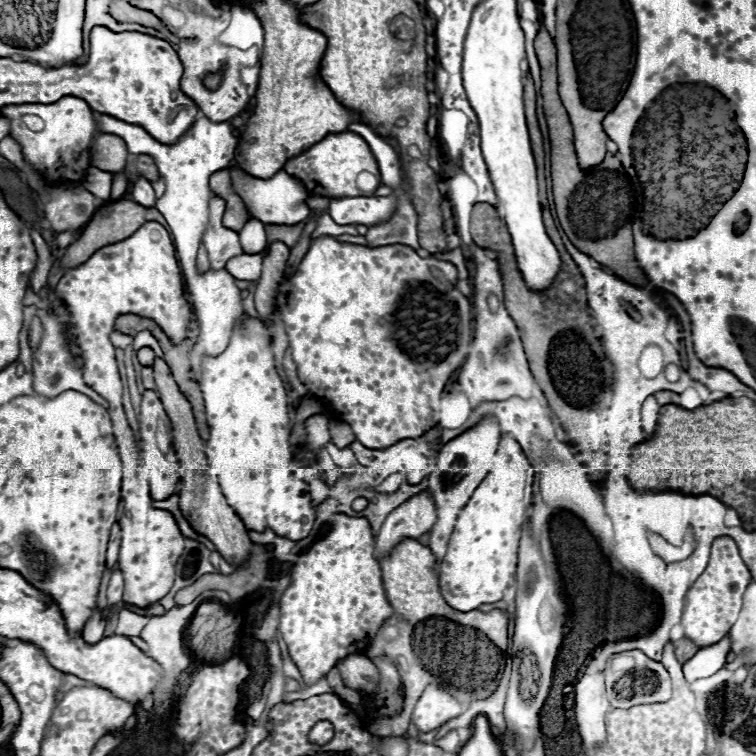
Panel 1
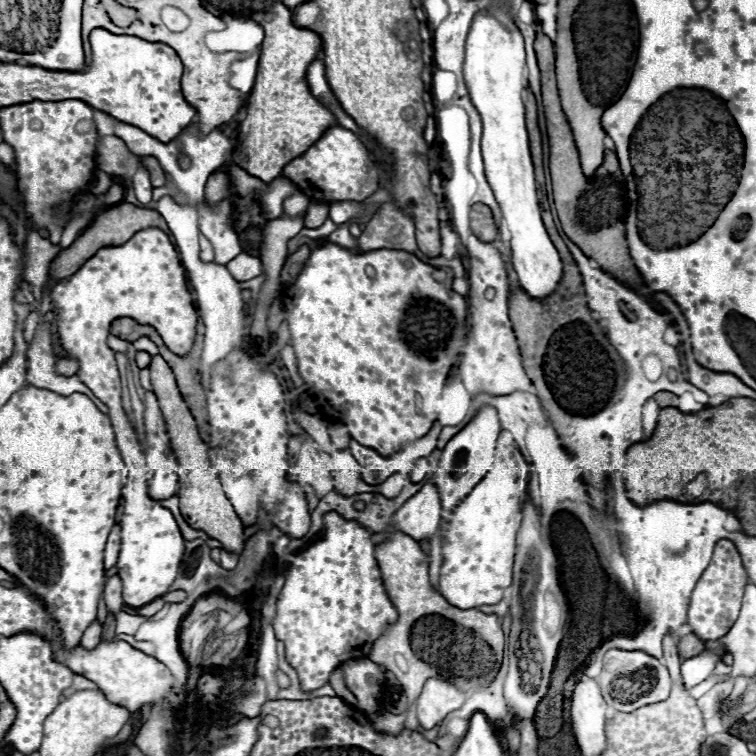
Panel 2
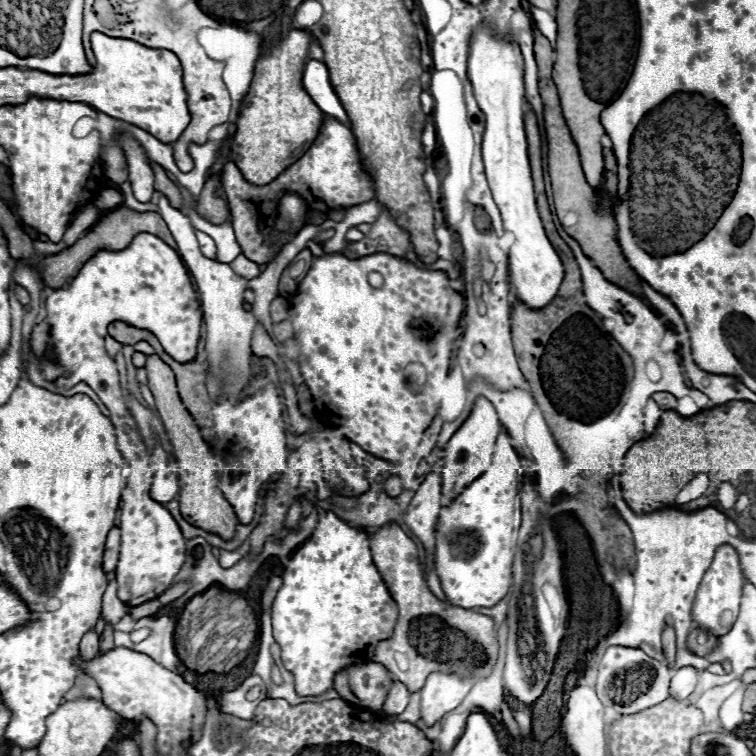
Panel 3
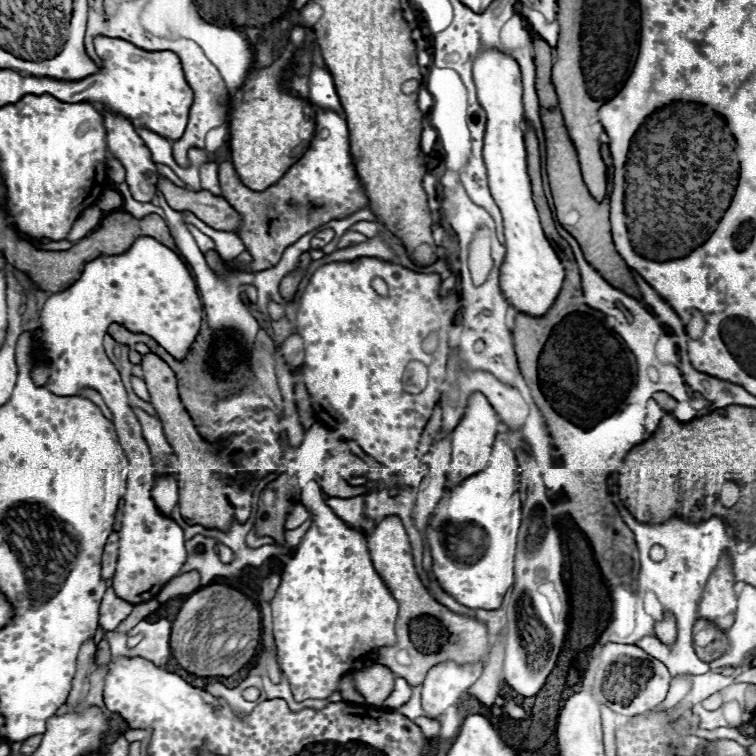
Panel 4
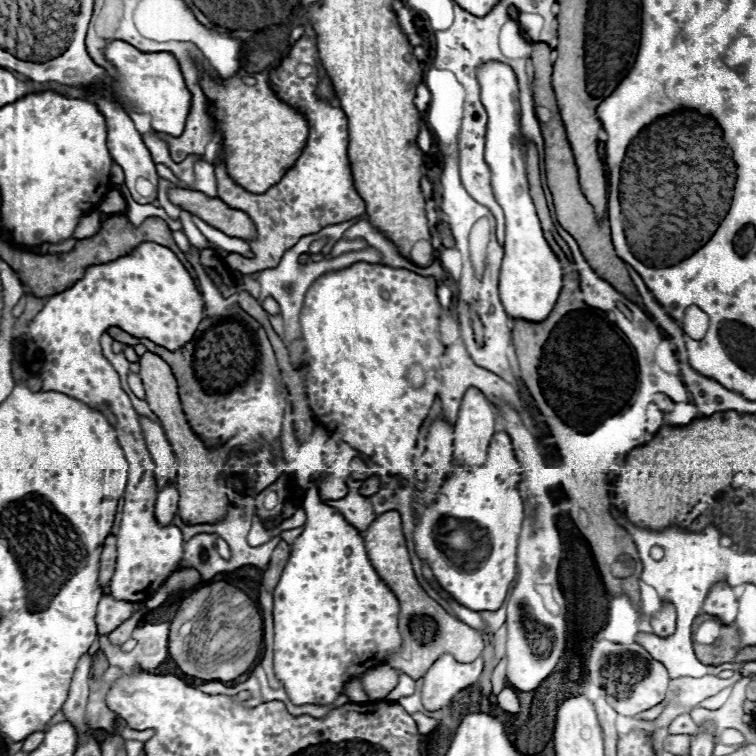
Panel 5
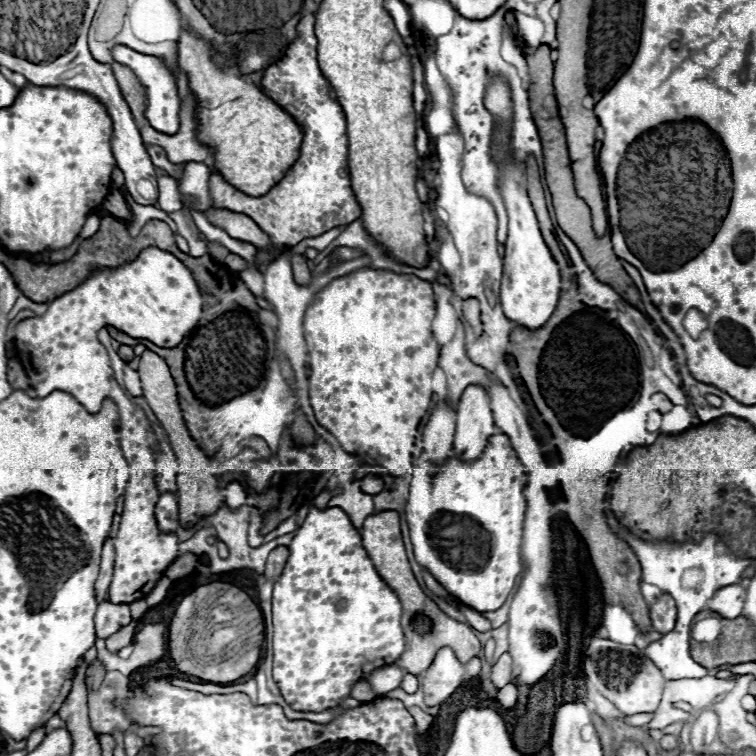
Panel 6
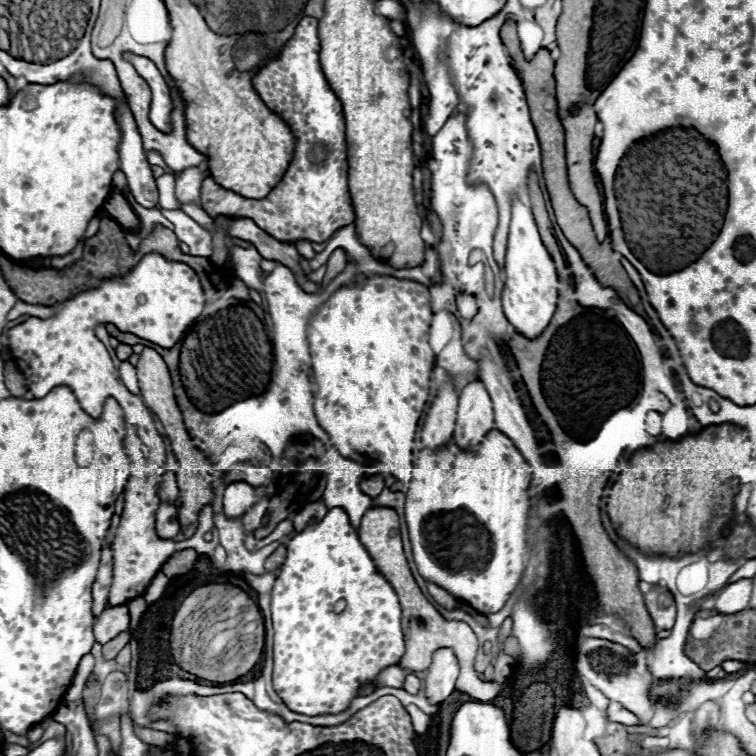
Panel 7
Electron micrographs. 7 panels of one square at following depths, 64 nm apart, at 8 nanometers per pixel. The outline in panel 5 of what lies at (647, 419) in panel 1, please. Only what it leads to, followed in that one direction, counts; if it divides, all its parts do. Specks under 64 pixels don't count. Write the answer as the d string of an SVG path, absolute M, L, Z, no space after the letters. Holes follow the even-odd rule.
M650 404L648 406L648 424L646 424L646 430L654 434L662 426L662 422L664 422L664 412L656 404Z

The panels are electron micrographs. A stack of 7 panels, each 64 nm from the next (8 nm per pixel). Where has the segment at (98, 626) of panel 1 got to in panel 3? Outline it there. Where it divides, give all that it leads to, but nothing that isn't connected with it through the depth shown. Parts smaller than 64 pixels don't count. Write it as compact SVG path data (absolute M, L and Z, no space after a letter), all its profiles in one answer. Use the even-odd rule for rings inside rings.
M96 630L86 632L84 638L82 638L82 642L80 642L80 654L82 654L82 658L90 660L90 658L94 658L98 654L98 650L100 650L100 646L98 646L98 634L96 634Z

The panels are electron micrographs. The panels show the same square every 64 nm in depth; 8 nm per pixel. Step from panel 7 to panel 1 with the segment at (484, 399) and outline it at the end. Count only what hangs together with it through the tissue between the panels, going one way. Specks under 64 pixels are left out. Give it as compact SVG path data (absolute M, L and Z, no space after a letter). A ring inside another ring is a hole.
M484 418L480 424L464 432L460 438L454 438L452 442L444 444L438 450L436 458L436 472L428 476L428 492L436 506L436 522L428 532L428 548L434 552L438 560L444 558L450 534L454 530L456 518L478 488L478 484L486 478L486 474L492 470L492 460L496 454L500 442L500 428L496 426L494 418Z

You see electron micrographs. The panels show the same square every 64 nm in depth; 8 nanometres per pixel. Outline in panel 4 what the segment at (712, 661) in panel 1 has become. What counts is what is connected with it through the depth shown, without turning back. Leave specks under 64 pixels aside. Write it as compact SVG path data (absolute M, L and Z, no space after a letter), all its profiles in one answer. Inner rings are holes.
M678 674L672 678L670 682L670 690L668 690L668 696L664 700L664 704L660 708L674 708L674 704L678 704L690 690L692 682L690 682L690 674Z

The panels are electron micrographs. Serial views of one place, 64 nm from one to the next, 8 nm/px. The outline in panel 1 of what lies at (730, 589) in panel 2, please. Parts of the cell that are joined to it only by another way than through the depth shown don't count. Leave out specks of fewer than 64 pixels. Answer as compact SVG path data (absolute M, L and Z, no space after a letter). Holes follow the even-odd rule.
M718 536L712 544L712 554L706 570L686 592L686 604L680 620L680 626L684 628L684 638L692 640L698 648L712 646L720 638L724 638L738 618L738 612L742 608L742 594L750 580L750 570L742 562L734 540L728 536Z

